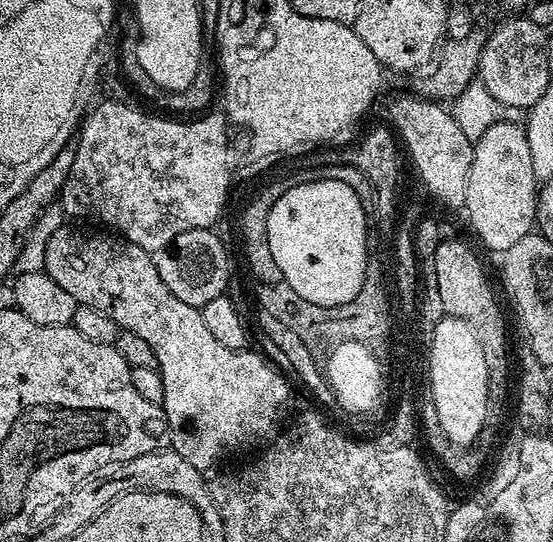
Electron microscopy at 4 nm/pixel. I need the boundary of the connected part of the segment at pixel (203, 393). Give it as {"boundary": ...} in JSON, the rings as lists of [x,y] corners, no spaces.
{"boundary":[[[71,226],[54,230],[54,238],[50,238],[46,246],[44,271],[54,278],[54,282],[58,282],[58,286],[62,286],[62,290],[68,291],[77,304],[102,310],[106,318],[114,318],[119,328],[138,334],[154,350],[164,387],[162,407],[168,420],[166,436],[169,441],[172,439],[171,451],[182,454],[190,466],[209,470],[223,456],[247,444],[256,444],[259,440],[271,441],[281,431],[288,403],[292,400],[292,388],[287,378],[278,369],[271,368],[256,352],[222,346],[222,342],[206,330],[200,309],[170,294],[166,282],[162,282],[162,277],[158,275],[153,253],[142,250],[142,246],[134,246],[119,234],[104,232],[83,232]]]}

